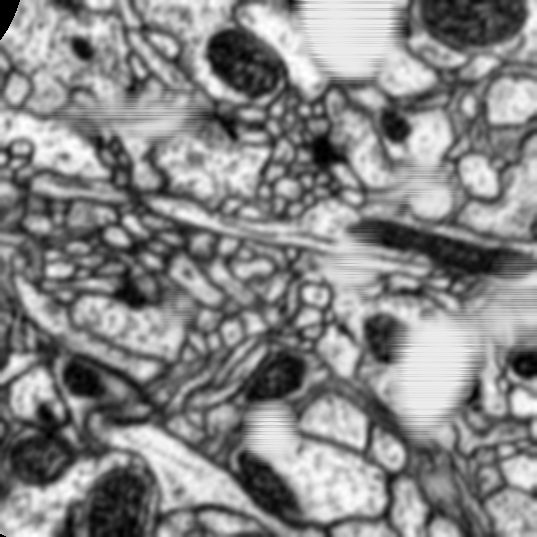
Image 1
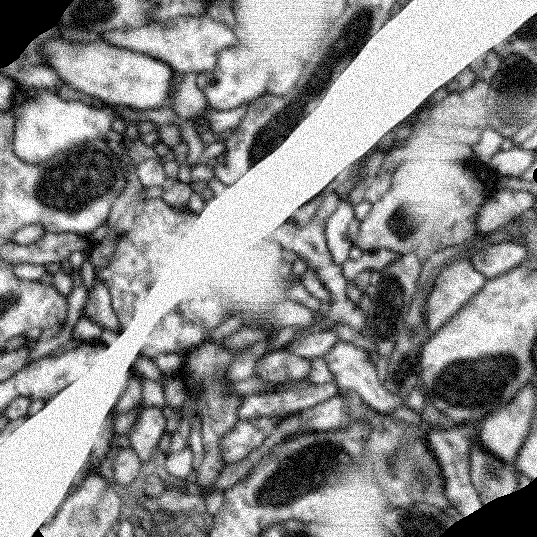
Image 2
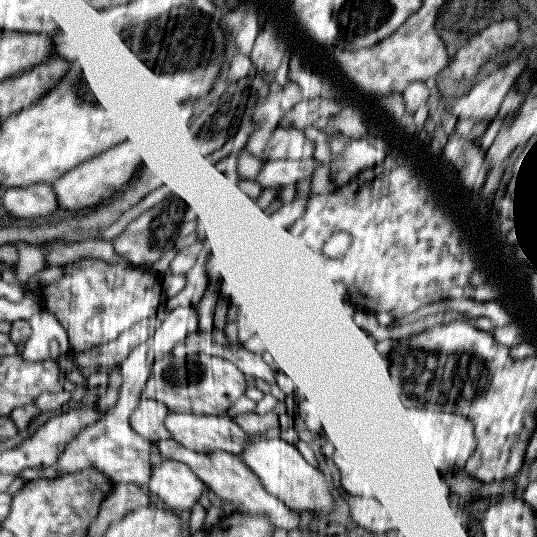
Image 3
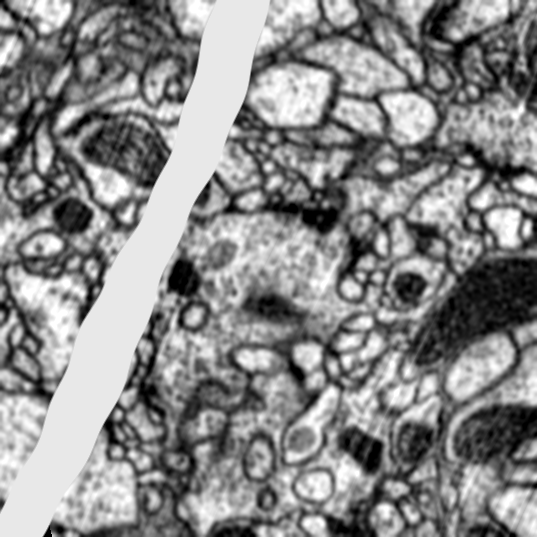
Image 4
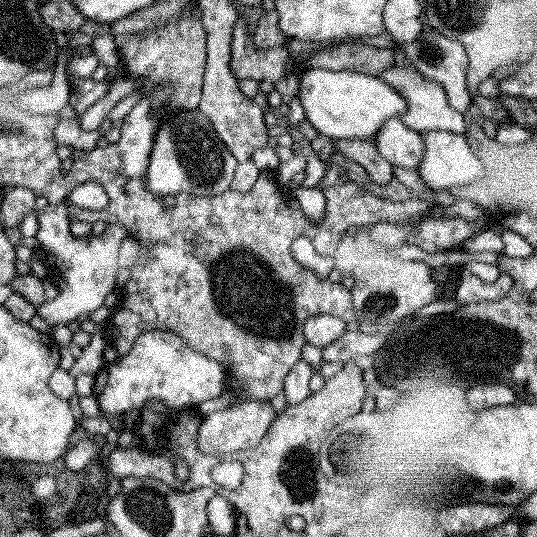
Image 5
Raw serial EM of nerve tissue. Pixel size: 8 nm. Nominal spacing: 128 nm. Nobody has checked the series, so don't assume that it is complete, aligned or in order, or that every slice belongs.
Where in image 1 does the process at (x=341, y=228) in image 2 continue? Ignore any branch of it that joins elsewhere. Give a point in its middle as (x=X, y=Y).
(x=319, y=296)

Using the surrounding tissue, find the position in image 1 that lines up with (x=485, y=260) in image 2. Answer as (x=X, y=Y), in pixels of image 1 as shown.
(x=386, y=445)

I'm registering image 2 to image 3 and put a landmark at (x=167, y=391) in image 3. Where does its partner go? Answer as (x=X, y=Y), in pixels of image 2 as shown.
(x=285, y=107)

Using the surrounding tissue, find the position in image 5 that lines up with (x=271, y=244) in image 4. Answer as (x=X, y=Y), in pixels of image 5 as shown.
(x=260, y=230)

